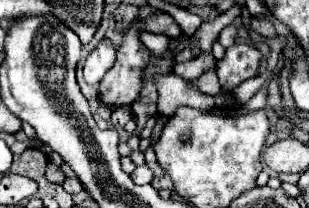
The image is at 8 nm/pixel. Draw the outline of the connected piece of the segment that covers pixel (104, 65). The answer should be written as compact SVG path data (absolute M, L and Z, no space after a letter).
M102 39L98 47L86 57L84 63L84 79L90 85L98 85L104 73L114 65L116 61L116 47L112 45L110 39Z

